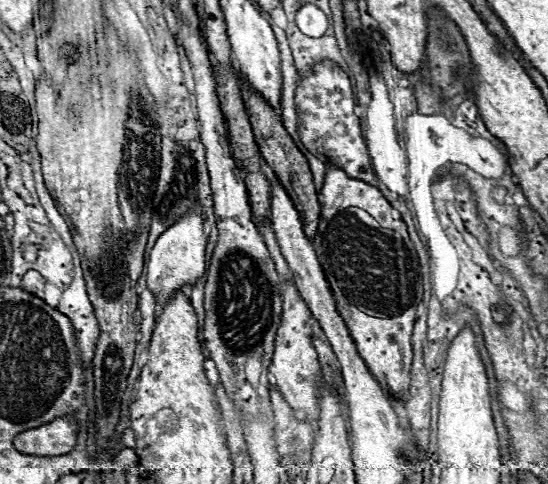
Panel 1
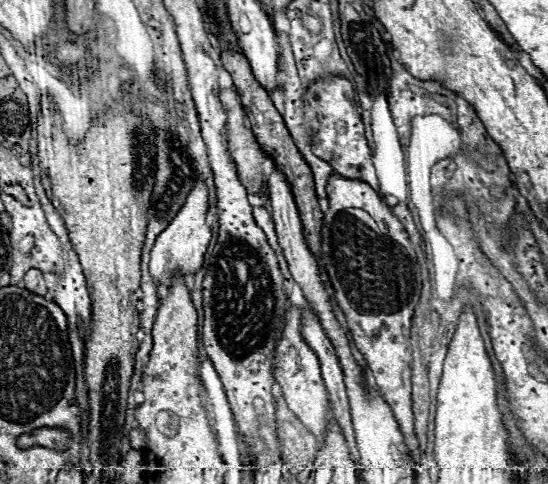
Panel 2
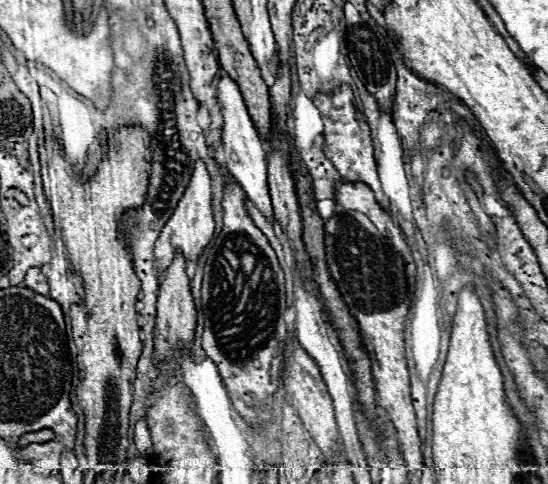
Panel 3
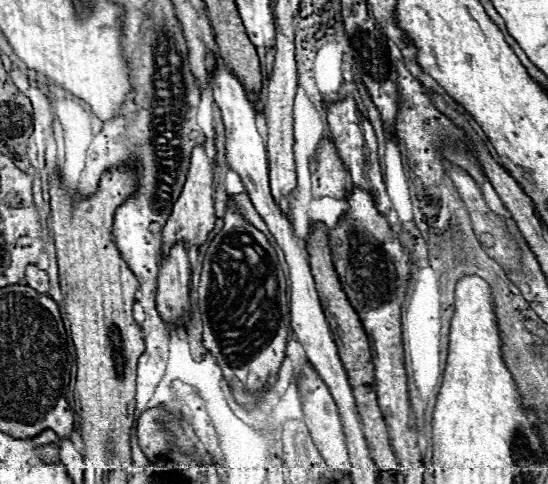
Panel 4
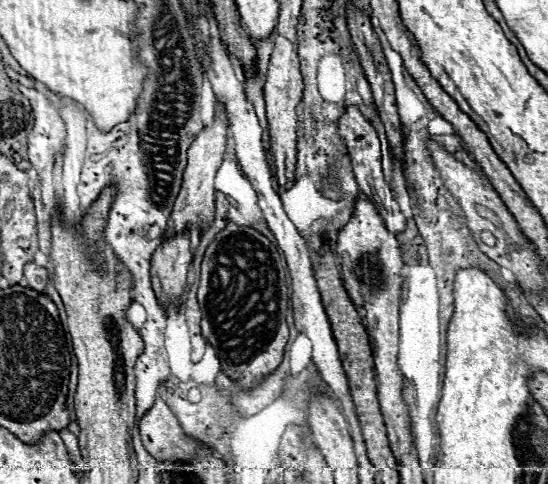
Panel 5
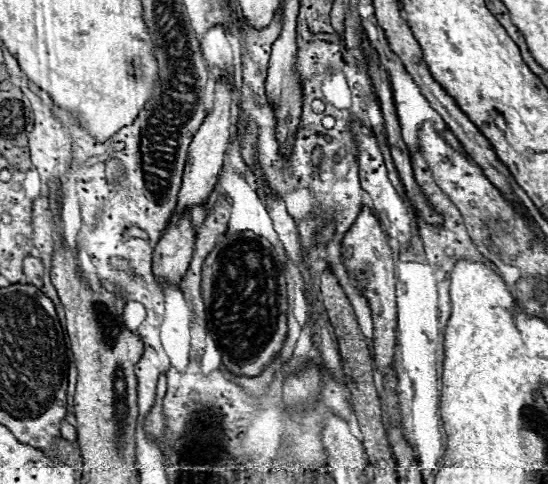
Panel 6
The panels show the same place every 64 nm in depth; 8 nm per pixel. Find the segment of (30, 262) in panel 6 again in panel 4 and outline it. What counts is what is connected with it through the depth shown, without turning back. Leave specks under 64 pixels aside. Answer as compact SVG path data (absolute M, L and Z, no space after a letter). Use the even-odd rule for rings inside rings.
M30 264L30 266L26 268L26 284L28 284L30 288L34 288L36 292L44 294L44 292L48 292L48 274L46 274L44 270L40 270L38 266Z

